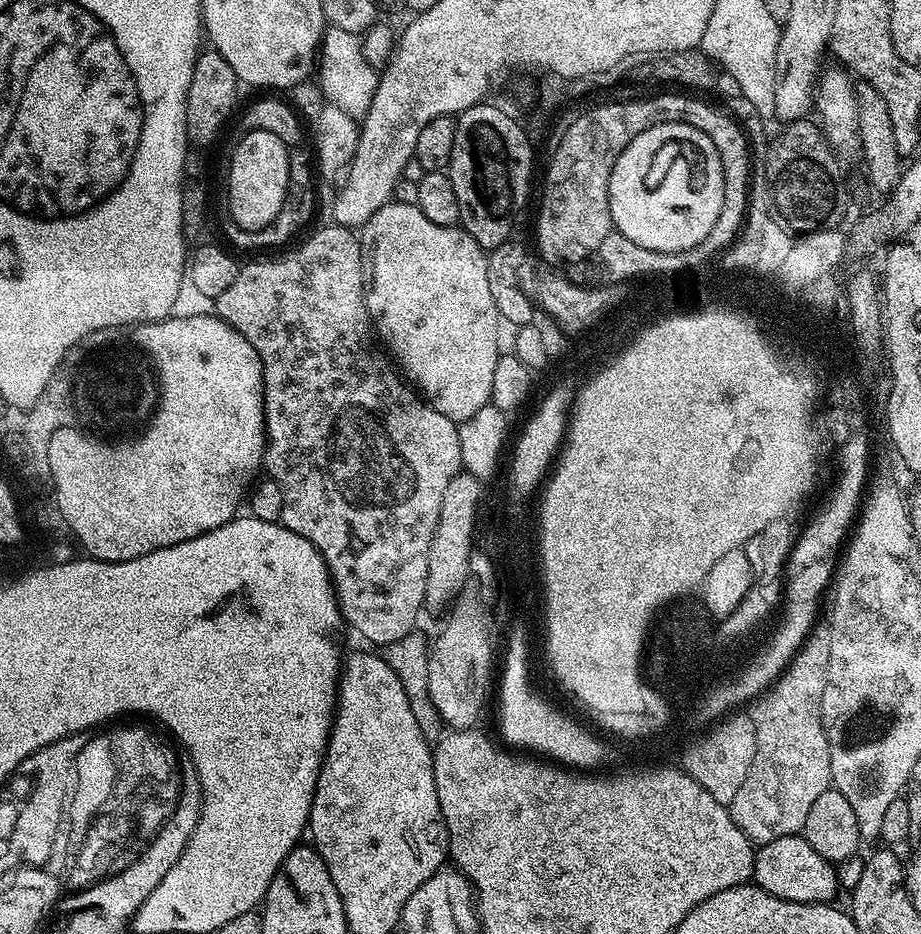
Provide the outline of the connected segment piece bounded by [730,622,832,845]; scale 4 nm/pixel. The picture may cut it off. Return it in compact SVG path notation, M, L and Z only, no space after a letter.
M820 622L756 704L760 705L754 711L754 762L750 762L750 774L746 774L730 811L733 822L757 845L803 833L810 806L832 783L830 746L820 717L820 695L826 686L829 662L830 630L827 623Z

